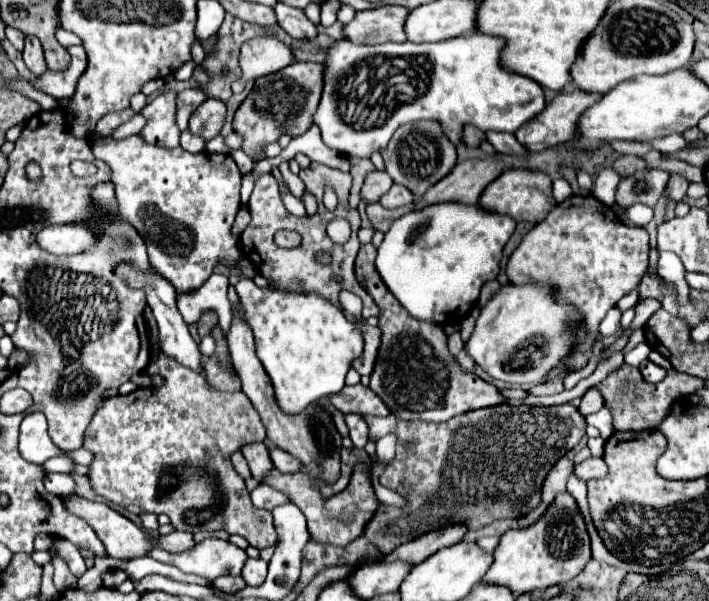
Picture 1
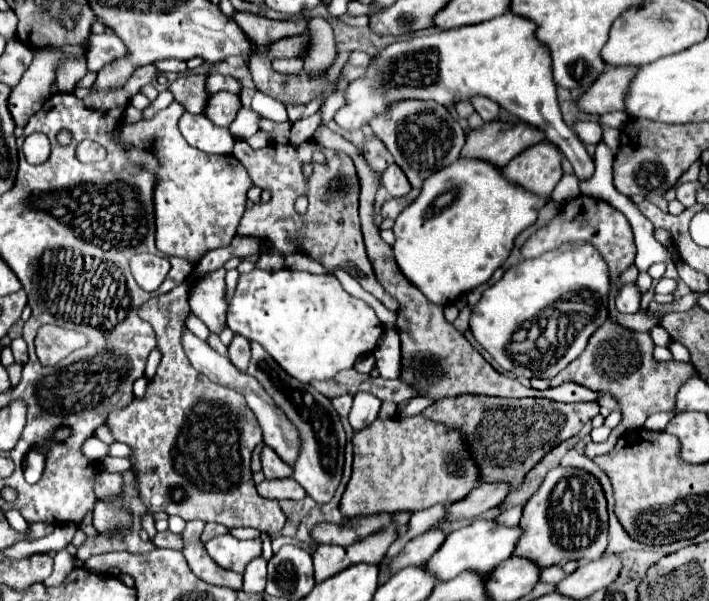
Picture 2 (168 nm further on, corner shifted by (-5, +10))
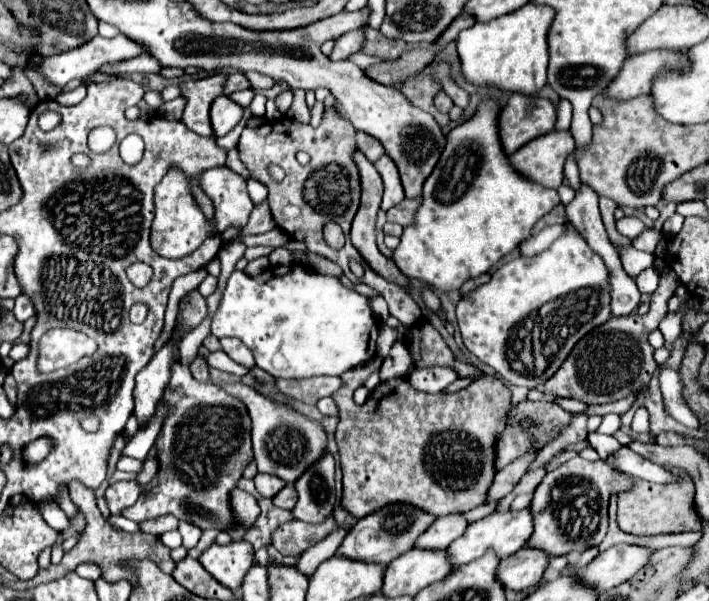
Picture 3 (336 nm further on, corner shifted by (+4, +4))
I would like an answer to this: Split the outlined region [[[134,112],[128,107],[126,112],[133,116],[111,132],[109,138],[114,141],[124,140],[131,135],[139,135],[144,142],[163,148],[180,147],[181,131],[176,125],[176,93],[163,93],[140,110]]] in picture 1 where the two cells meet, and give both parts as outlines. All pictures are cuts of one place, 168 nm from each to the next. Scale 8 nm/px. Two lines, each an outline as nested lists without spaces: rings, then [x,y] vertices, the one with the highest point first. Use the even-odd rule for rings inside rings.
[[[174,91],[163,93],[140,110],[134,112],[128,107],[126,112],[130,116],[141,115],[146,119],[145,126],[139,131],[138,135],[144,142],[163,148],[180,147],[181,131],[176,125],[176,93]]]
[[[136,115],[129,120],[129,122],[125,122],[115,128],[113,132],[111,132],[109,138],[114,141],[124,140],[131,135],[138,135],[139,131],[143,129],[145,126],[146,119],[143,119],[143,116]]]

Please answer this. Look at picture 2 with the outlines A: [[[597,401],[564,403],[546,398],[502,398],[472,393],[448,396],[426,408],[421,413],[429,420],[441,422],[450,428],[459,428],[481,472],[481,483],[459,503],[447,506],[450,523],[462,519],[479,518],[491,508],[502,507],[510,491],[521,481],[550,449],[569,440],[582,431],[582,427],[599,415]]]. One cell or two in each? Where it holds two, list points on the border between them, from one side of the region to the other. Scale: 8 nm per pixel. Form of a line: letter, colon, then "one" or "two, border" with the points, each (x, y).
A: two, border (481, 482), (505, 480), (512, 489)

